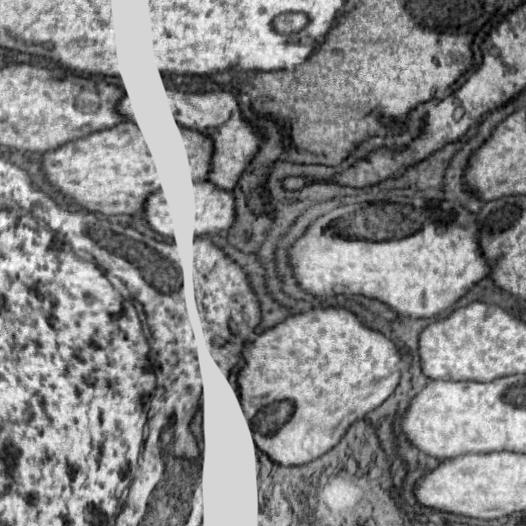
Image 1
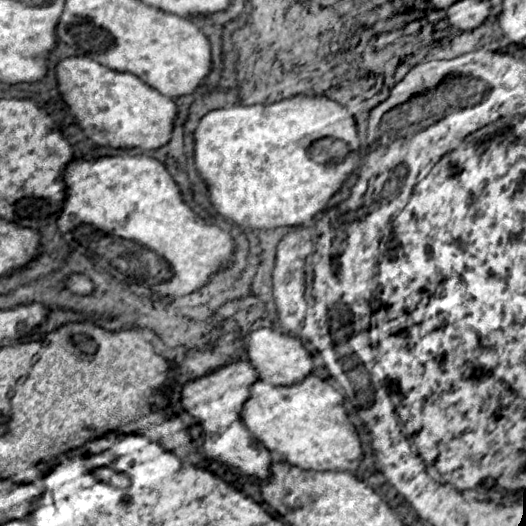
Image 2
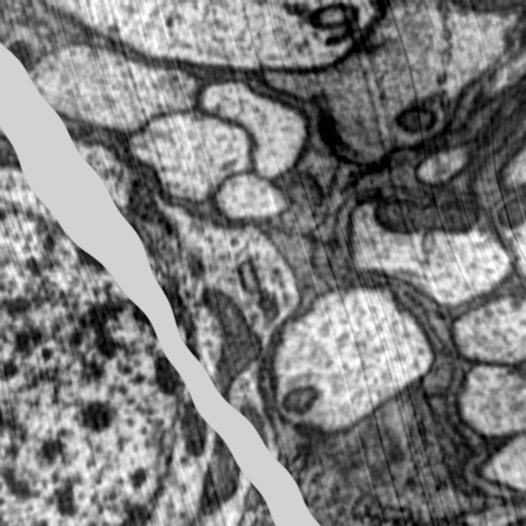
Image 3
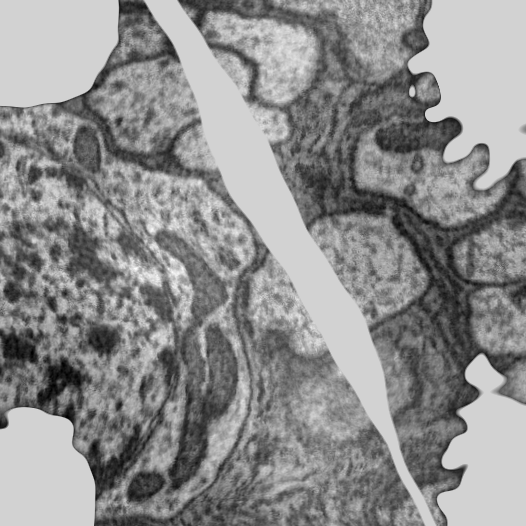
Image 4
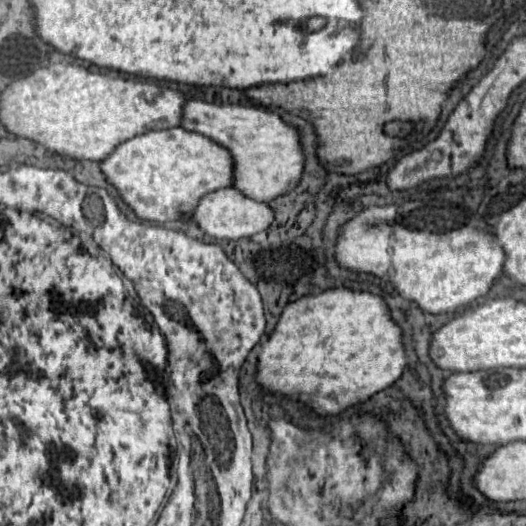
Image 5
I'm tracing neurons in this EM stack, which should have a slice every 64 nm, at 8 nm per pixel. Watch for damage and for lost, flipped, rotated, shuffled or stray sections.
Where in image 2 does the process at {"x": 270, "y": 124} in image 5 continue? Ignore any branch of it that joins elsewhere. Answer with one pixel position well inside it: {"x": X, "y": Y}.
{"x": 214, "y": 401}

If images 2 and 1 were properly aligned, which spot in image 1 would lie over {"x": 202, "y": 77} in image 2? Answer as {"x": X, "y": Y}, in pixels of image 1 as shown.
{"x": 425, "y": 412}

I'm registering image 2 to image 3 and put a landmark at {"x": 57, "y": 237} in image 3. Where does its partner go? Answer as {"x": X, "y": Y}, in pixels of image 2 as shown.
{"x": 401, "y": 418}

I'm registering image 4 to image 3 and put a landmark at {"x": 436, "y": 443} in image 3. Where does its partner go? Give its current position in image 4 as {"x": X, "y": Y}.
{"x": 425, "y": 372}

